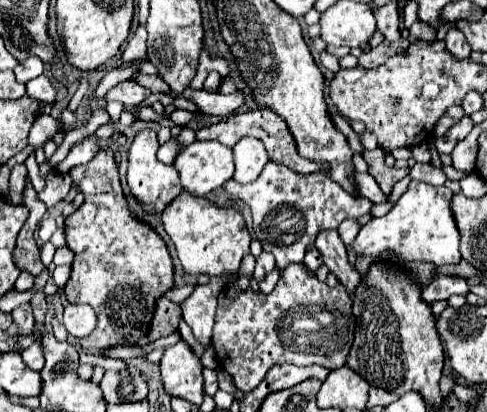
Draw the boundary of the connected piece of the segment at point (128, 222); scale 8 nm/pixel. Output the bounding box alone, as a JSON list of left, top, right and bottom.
[65,148,173,350]

